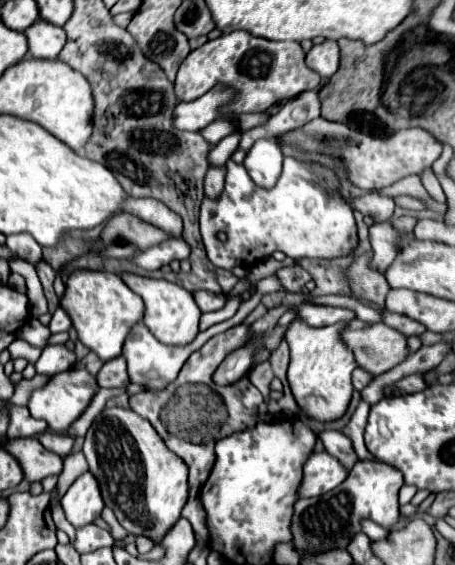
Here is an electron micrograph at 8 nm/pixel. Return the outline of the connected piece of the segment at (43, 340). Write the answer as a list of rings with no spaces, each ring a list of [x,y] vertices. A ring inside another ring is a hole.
[[[29,319],[29,321],[21,327],[21,331],[17,333],[17,337],[19,337],[19,339],[25,339],[25,341],[27,341],[29,345],[33,345],[33,347],[43,349],[43,347],[47,347],[47,339],[51,337],[51,331],[49,331],[49,327],[41,325],[39,319]]]

